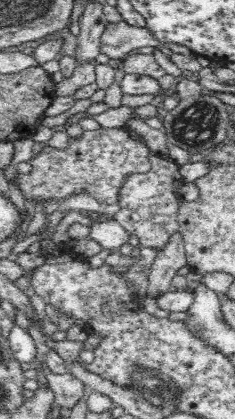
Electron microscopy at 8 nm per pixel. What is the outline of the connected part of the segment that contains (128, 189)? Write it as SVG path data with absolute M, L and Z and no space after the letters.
M150 155L151 169L147 173L133 173L124 180L118 203L120 210L114 218L129 233L134 234L143 247L158 252L168 244L170 236L179 231L178 209L182 204L176 188L181 186L180 166L167 157Z

